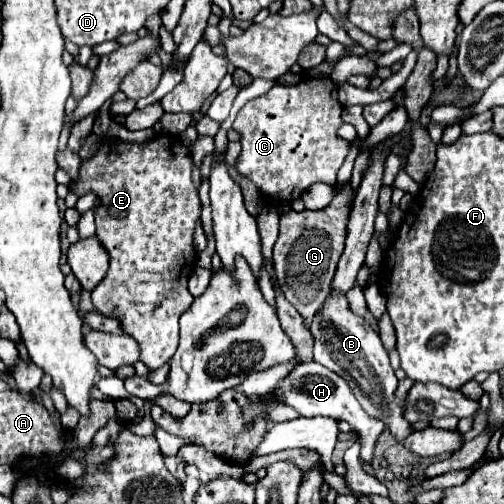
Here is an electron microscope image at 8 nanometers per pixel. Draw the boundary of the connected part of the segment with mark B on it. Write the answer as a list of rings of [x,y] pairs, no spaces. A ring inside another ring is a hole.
[[[332,291],[324,307],[318,311],[318,317],[320,317],[320,329],[316,329],[316,323],[310,323],[310,333],[314,337],[314,361],[342,375],[342,379],[350,383],[350,389],[354,391],[364,411],[384,421],[390,433],[394,433],[398,441],[404,441],[412,429],[410,429],[410,423],[402,417],[404,407],[398,405],[394,399],[398,379],[390,367],[388,351],[382,347],[378,333],[362,317],[350,311],[350,305],[344,293]]]

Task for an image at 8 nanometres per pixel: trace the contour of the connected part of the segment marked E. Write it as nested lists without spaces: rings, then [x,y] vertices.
[[[154,135],[152,139],[144,141],[144,143],[132,143],[132,141],[122,141],[122,139],[104,139],[98,147],[98,151],[90,157],[90,159],[84,159],[82,165],[80,165],[80,171],[78,171],[78,177],[70,181],[68,189],[74,191],[78,197],[86,195],[86,193],[96,193],[96,239],[102,243],[102,247],[108,251],[108,257],[110,257],[110,269],[106,273],[106,277],[100,281],[100,285],[92,291],[92,303],[94,303],[94,309],[106,317],[114,317],[120,321],[122,329],[126,335],[130,335],[132,339],[138,341],[138,347],[140,347],[140,361],[148,367],[148,369],[158,369],[162,367],[164,363],[170,361],[170,355],[174,355],[176,347],[178,347],[178,319],[184,311],[188,311],[188,307],[192,305],[194,297],[190,295],[186,283],[188,283],[188,277],[190,273],[196,269],[196,251],[194,251],[194,245],[192,245],[192,235],[194,235],[194,229],[200,221],[200,213],[202,213],[202,201],[198,197],[198,187],[194,185],[192,181],[192,153],[190,153],[190,147],[180,139],[180,137],[166,137],[166,135]]]

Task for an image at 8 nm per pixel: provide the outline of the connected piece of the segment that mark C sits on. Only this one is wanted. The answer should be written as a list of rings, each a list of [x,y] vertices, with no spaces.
[[[308,79],[302,81],[298,85],[290,85],[290,87],[282,87],[276,85],[272,87],[268,93],[250,99],[238,113],[232,129],[236,129],[242,135],[242,153],[238,157],[236,169],[250,177],[256,187],[262,191],[262,195],[266,197],[276,197],[276,201],[280,205],[290,203],[294,199],[298,199],[312,183],[336,183],[336,173],[342,167],[350,143],[340,139],[336,135],[336,129],[342,125],[342,105],[338,103],[338,93],[336,93],[336,85],[330,79]]]

